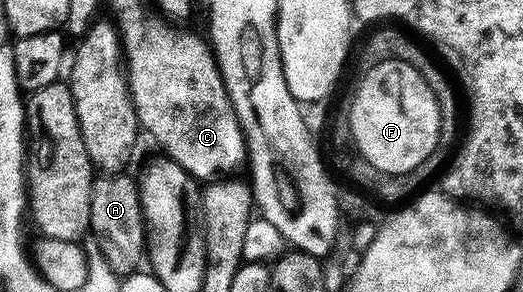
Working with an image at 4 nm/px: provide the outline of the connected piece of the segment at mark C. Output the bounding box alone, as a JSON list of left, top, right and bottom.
[128,33,248,183]

